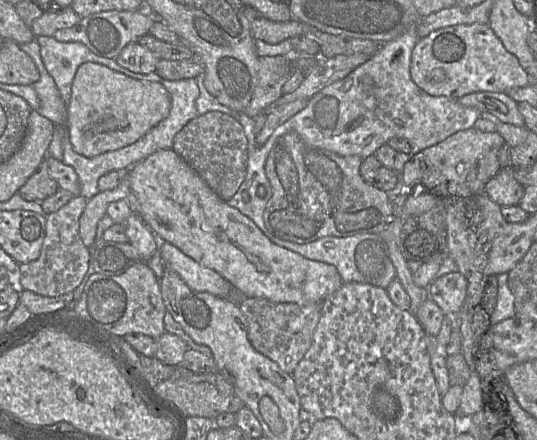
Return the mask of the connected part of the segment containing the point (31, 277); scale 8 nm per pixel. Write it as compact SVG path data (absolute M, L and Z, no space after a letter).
M74 196L59 210L46 215L45 237L40 255L34 261L19 265L19 288L57 297L74 291L80 285L90 260L89 248L79 236L79 218L87 201L83 196Z

